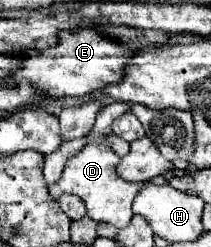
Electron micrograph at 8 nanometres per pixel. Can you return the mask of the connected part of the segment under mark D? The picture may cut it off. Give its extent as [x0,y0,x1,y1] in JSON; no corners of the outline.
[50,102,144,228]

